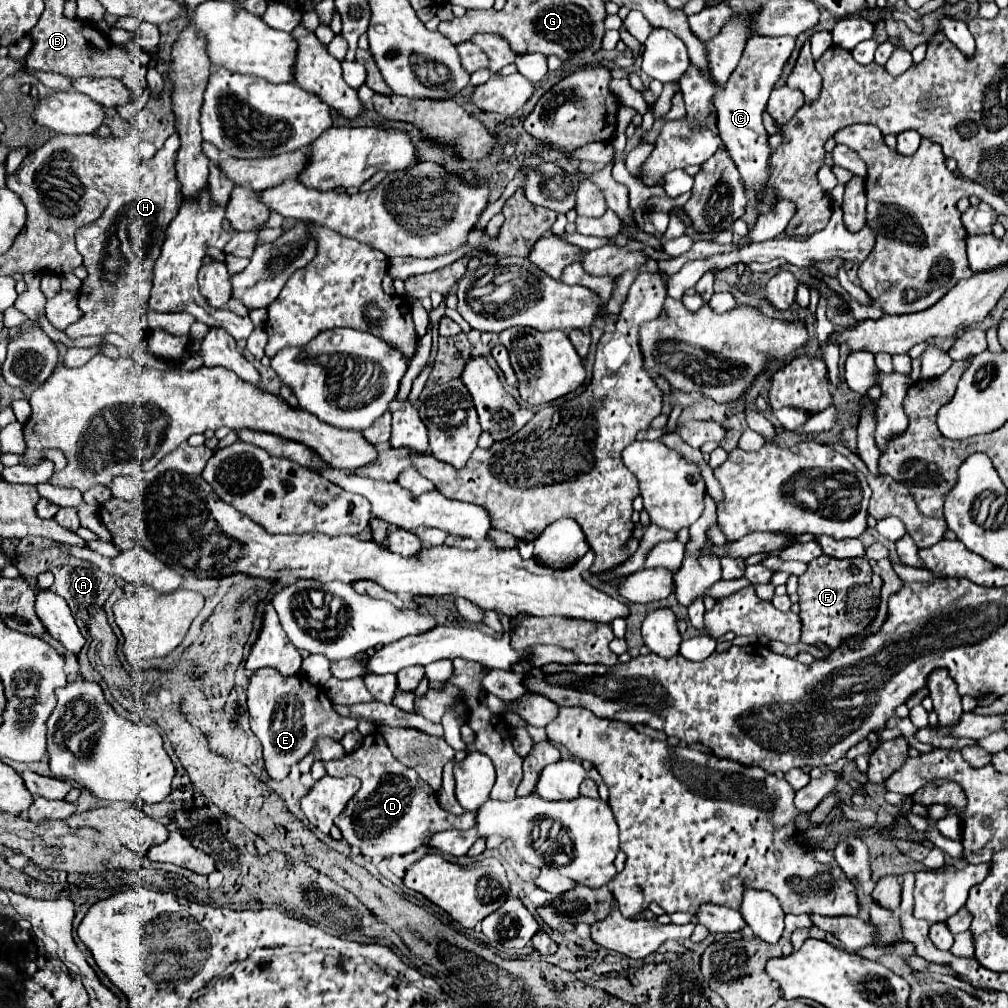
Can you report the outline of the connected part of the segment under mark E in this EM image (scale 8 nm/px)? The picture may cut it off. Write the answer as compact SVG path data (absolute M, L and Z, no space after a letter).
M260 669L252 675L248 685L248 711L250 727L264 747L266 771L274 781L282 781L294 763L310 753L318 739L330 737L340 741L350 731L350 719L340 717L326 693L314 687L304 675L282 677L276 669Z

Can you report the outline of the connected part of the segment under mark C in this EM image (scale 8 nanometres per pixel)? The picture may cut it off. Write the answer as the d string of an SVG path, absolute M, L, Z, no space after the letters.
M754 35L746 43L746 53L738 65L738 69L732 73L730 81L726 83L726 89L718 89L716 97L716 109L718 109L718 129L720 137L726 143L730 157L734 159L744 185L748 189L756 191L756 199L772 211L776 207L776 193L770 189L770 155L772 149L768 145L768 133L762 125L762 111L766 107L766 101L780 79L792 51L796 47L796 37L784 35L784 37L766 37L766 35Z

